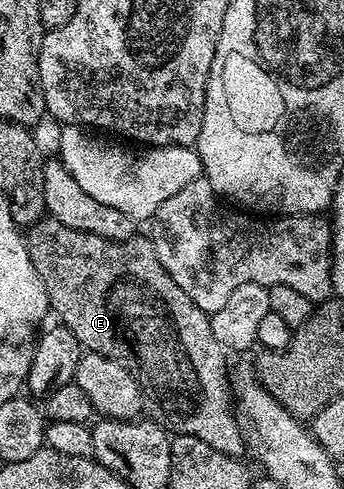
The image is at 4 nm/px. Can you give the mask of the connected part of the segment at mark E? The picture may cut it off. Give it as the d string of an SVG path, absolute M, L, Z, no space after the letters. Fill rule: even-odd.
M43 218L27 229L26 243L30 258L46 286L48 302L54 316L56 312L55 319L59 323L65 324L70 330L70 334L74 334L74 338L78 338L81 349L94 354L102 354L106 358L114 358L114 362L126 366L130 370L130 374L134 374L140 392L144 395L147 415L151 419L167 428L169 433L177 436L193 436L206 442L206 446L214 446L214 450L227 456L240 458L245 455L243 452L246 452L246 436L242 431L241 421L234 411L234 393L230 387L230 371L228 372L228 364L224 361L226 352L221 348L218 338L214 338L209 313L202 311L190 298L190 294L186 294L186 290L182 290L182 286L178 286L178 282L174 282L174 278L170 278L170 274L166 274L166 266L162 266L162 262L158 262L152 241L147 235L137 234L130 240L107 240L98 238L94 234L86 234L82 230L70 230L70 226L62 226L62 222L57 220Z

